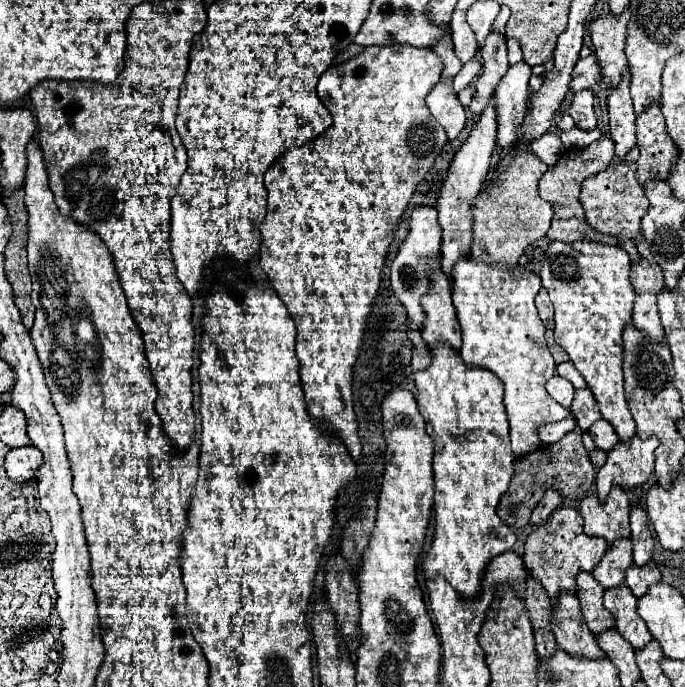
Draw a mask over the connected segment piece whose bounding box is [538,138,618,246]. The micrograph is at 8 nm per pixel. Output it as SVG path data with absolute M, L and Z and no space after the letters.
M600 138L600 140L592 142L590 146L586 146L582 150L566 150L560 156L560 160L556 162L556 166L546 170L546 174L540 178L538 190L540 190L540 196L552 204L552 210L554 210L552 226L550 226L550 230L546 234L548 240L560 240L564 244L572 244L576 240L600 242L600 244L606 244L606 246L616 246L618 244L618 240L614 236L600 234L600 232L596 232L594 228L588 226L582 204L580 204L582 182L588 176L594 176L594 174L606 170L612 164L612 158L614 158L614 142L610 138Z

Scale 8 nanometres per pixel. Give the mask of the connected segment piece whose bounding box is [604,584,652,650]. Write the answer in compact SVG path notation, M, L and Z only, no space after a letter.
M626 584L618 588L610 588L604 592L604 606L614 614L616 630L636 648L642 650L650 640L652 634L648 632L644 620L638 616L636 598Z

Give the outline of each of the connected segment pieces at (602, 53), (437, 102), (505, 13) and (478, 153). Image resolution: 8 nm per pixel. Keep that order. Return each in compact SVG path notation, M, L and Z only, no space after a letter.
M624 12L620 16L612 16L612 14L598 16L590 22L592 46L600 62L602 78L608 84L608 88L616 88L622 72L628 68L624 56L628 20L630 20L630 12Z
M452 80L438 82L426 96L426 104L438 124L446 130L448 140L456 140L466 124L466 108L458 102L452 90Z
M501 6L501 10L495 19L492 28L497 30L501 34L505 34L506 23L510 15L511 15L510 9L507 6Z
M494 102L482 112L478 118L476 128L468 136L468 140L462 144L462 148L456 152L448 178L444 182L444 188L438 198L438 222L442 226L442 268L444 274L448 276L448 282L452 284L452 268L458 260L468 260L470 258L470 244L474 240L474 230L472 230L472 204L474 196L480 194L482 184L486 180L488 168L490 168L490 156L494 150L494 140L496 140L496 112L494 112Z

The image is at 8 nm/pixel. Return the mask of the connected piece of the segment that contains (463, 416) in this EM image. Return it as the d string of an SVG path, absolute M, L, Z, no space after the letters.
M444 344L432 348L432 364L422 370L414 372L414 382L418 388L418 408L426 420L428 434L434 442L434 510L436 510L436 534L432 548L428 550L422 568L426 580L434 580L442 576L452 588L466 600L474 600L482 592L482 574L486 574L488 564L510 550L516 542L516 534L504 524L498 514L496 506L504 496L510 476L514 476L514 456L510 450L508 438L508 418L504 412L504 388L502 382L490 370L468 368L462 358Z

